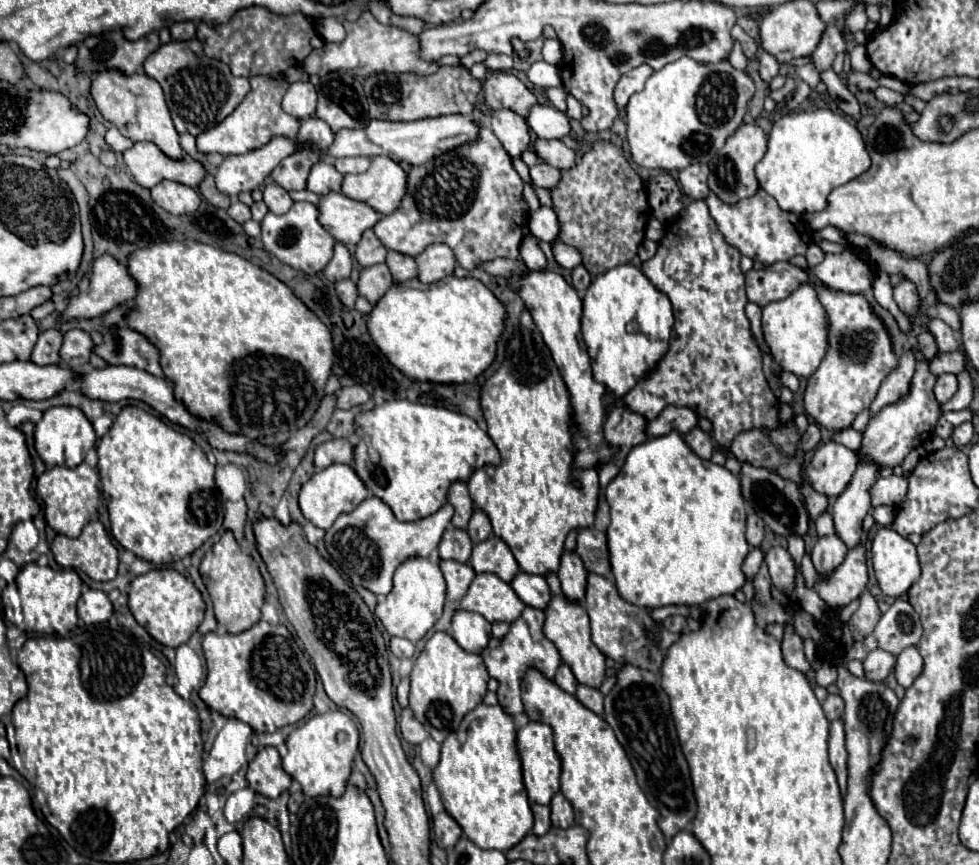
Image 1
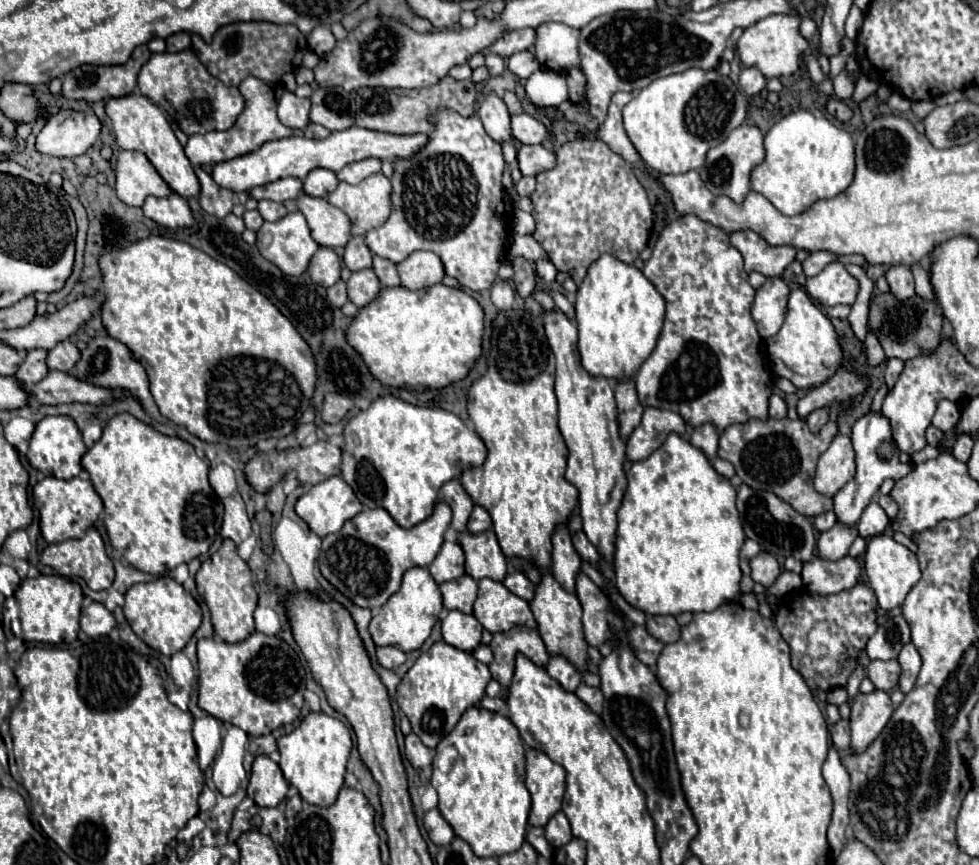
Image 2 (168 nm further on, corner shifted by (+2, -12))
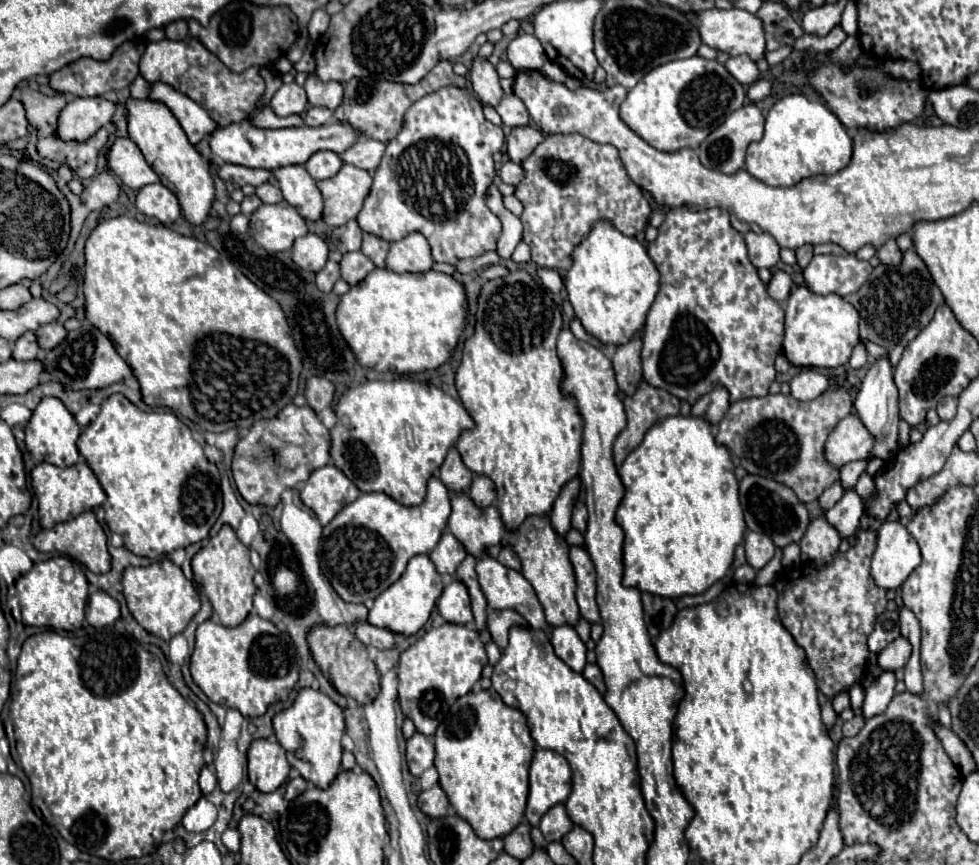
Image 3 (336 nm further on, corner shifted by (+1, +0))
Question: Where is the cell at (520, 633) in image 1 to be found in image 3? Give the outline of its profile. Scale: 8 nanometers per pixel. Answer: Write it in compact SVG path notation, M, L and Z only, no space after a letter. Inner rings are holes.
M488 610L488 630L500 650L504 650L504 646L508 644L508 630L514 624L526 626L526 620L516 610Z

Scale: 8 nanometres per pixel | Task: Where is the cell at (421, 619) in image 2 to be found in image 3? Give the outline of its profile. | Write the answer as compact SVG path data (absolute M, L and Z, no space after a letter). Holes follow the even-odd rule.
M426 554L414 556L408 562L406 572L374 600L374 606L368 612L368 622L372 622L374 626L384 626L396 634L412 636L428 622L430 612L436 606L442 590L444 590L444 584L442 584L440 574L436 572L432 560Z

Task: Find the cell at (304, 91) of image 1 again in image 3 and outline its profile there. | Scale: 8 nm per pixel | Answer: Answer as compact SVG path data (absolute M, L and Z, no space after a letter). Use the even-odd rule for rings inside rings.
M296 82L290 84L282 84L280 90L272 96L270 100L270 108L278 114L278 116L290 116L290 114L304 114L308 106L306 100L306 92L302 86L298 86Z

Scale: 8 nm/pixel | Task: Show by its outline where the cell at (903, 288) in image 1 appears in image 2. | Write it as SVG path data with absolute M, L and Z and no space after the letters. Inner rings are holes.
M891 266L885 276L887 276L887 282L891 286L891 294L897 300L909 300L911 296L915 296L913 274L907 266Z

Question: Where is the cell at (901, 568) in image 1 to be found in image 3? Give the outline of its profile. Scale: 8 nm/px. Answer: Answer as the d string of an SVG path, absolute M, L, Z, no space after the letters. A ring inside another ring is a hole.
M886 520L878 530L878 544L870 564L876 586L886 590L900 588L920 560L920 548L906 526Z

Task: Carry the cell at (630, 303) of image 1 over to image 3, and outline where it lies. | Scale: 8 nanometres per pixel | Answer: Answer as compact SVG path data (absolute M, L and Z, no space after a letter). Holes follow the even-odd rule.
M608 220L592 224L586 238L572 250L572 266L566 272L566 292L574 314L588 334L600 342L620 346L644 328L648 306L652 306L660 274L646 248L632 236L624 236Z

